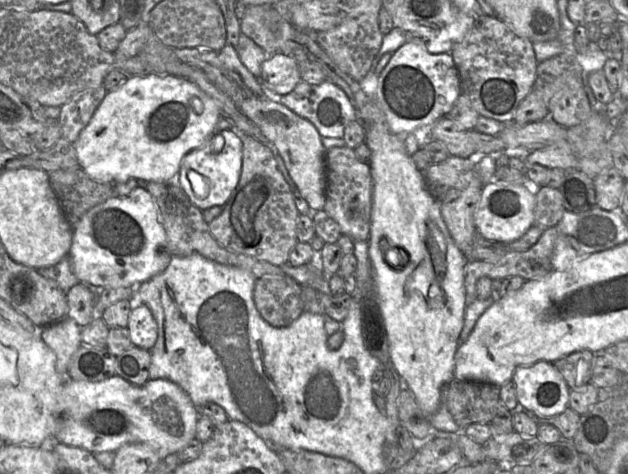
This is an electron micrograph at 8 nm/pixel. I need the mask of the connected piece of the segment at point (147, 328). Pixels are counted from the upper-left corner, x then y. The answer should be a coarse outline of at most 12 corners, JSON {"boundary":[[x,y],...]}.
{"boundary":[[146,305],[131,309],[127,329],[134,346],[150,351],[157,323]]}

